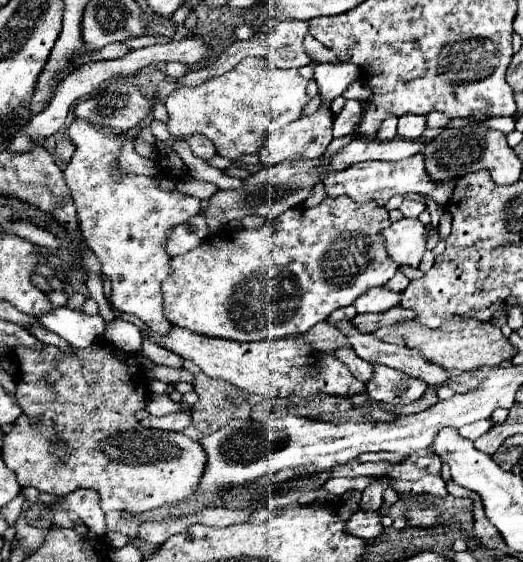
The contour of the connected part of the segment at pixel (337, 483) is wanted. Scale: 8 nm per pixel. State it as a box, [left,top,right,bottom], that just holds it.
[318,477,374,496]

